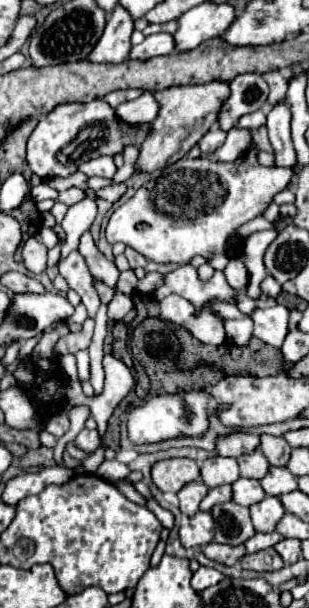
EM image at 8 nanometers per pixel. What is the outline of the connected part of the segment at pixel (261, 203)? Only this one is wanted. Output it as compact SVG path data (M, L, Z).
M255 146L235 162L181 158L177 164L151 176L131 200L111 214L105 230L107 242L123 242L157 264L183 266L197 254L203 258L215 252L225 254L227 236L241 224L261 216L273 196L289 186L291 176L291 168L261 166Z

